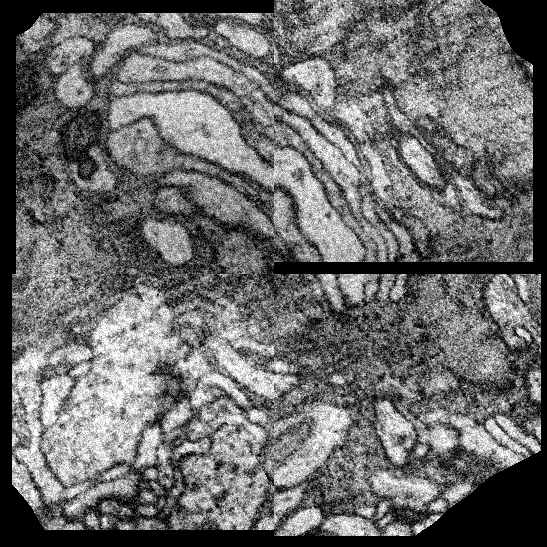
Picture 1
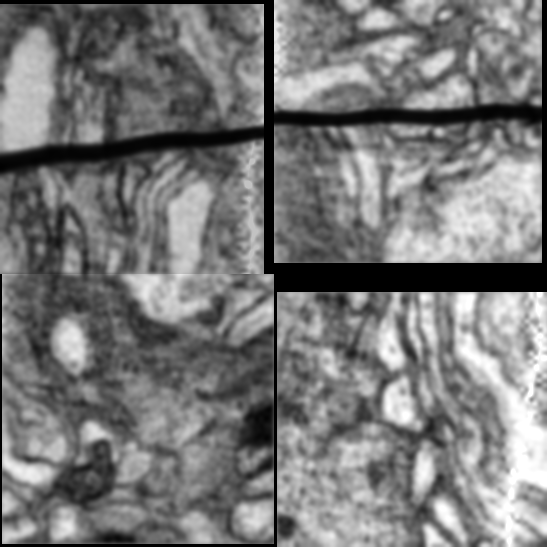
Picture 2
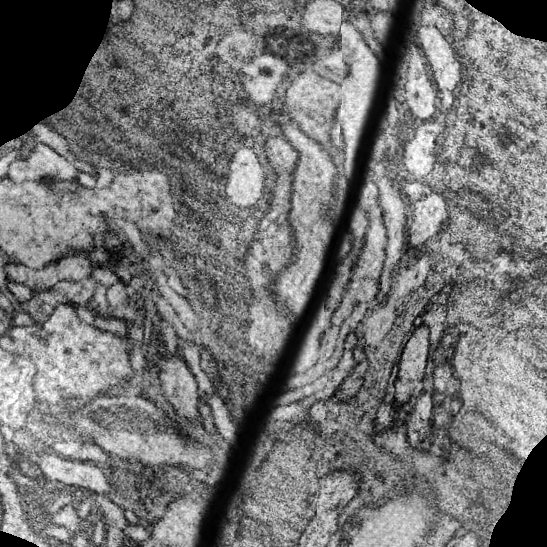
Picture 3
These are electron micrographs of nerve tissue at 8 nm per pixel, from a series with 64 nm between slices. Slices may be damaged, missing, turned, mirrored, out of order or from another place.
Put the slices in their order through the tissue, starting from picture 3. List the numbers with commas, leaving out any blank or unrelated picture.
3, 1, 2

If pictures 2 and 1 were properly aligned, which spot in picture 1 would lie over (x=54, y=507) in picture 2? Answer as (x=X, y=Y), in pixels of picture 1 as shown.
(x=97, y=91)

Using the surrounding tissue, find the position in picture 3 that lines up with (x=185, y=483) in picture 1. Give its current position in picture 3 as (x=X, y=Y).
(x=48, y=324)

